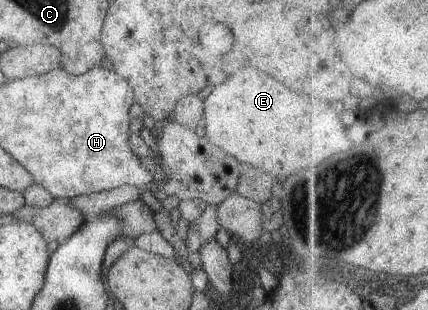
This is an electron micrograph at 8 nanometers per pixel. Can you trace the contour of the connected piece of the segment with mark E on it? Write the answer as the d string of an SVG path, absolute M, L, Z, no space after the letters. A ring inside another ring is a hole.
M245 67L230 74L221 84L215 85L209 94L203 94L203 125L205 136L217 148L236 158L238 162L247 162L249 166L260 171L283 178L308 166L315 166L337 152L345 152L351 148L351 140L347 136L346 125L339 118L339 106L332 105L320 98L309 95L301 96L271 76L259 70Z

